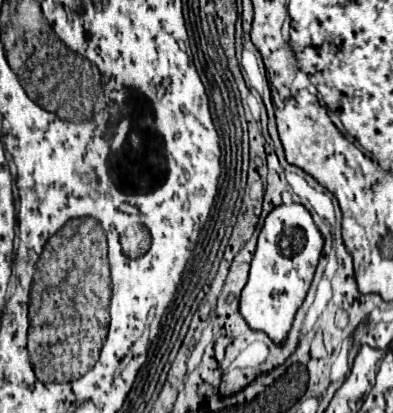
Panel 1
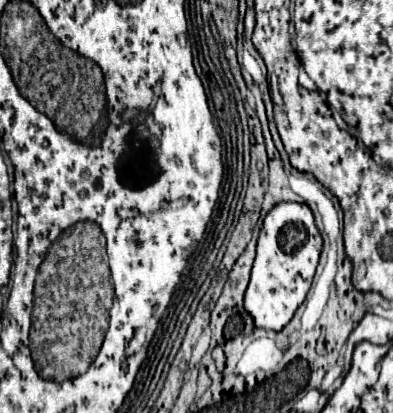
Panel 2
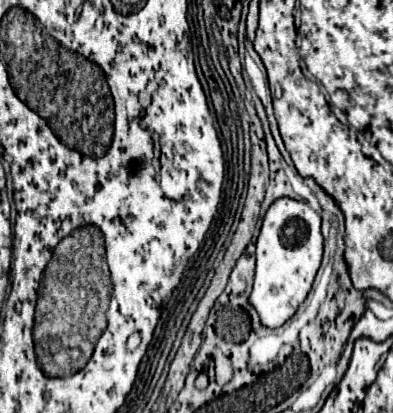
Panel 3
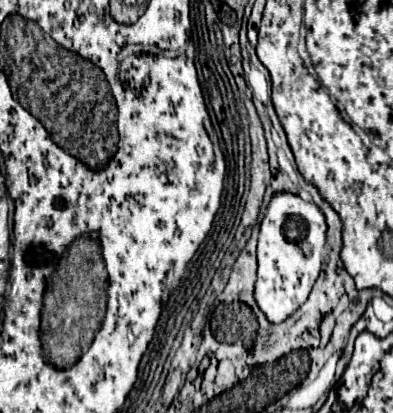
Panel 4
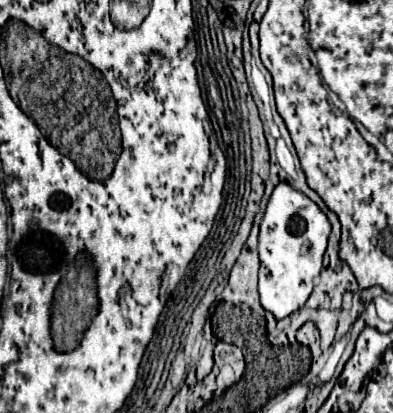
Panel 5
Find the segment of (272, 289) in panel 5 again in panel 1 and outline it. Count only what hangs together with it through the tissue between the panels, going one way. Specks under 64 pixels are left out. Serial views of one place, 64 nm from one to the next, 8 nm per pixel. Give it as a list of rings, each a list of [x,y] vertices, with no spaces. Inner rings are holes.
[[[282,204],[274,208],[264,220],[264,228],[258,236],[254,260],[250,266],[250,276],[240,294],[240,314],[252,330],[268,334],[276,346],[286,342],[296,310],[302,306],[310,288],[322,246],[322,232],[302,204]]]

